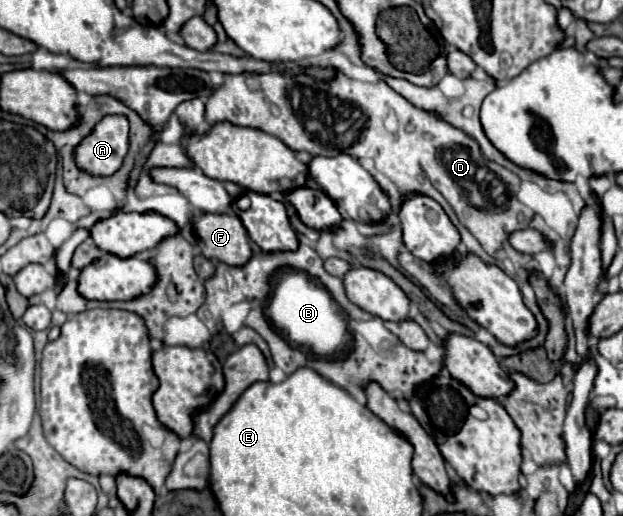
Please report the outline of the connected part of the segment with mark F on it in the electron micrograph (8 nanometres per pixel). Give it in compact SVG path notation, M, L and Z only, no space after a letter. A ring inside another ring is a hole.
M202 213L194 219L194 233L202 255L228 265L242 265L252 257L248 233L234 213Z

